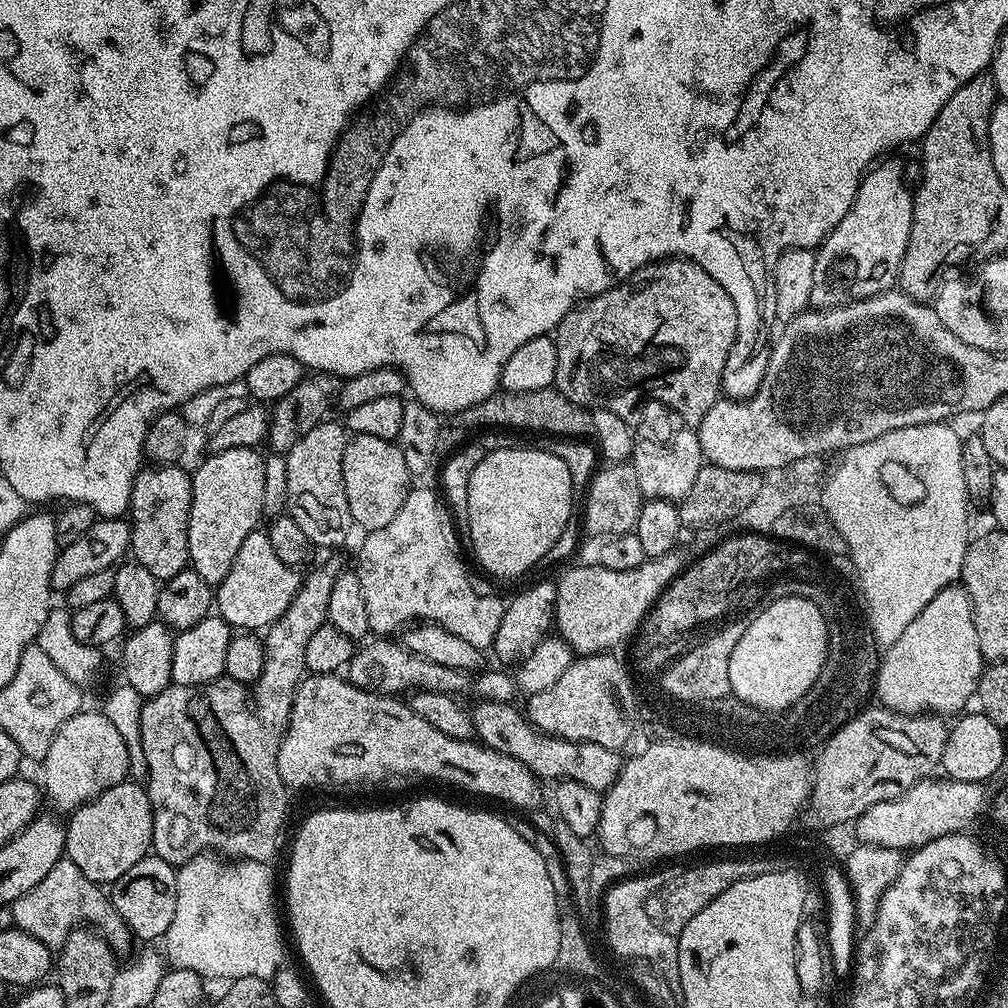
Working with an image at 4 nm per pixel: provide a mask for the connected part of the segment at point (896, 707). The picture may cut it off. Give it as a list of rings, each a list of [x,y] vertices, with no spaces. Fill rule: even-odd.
[[[959,583],[947,584],[926,602],[922,614],[902,630],[898,642],[883,649],[874,696],[883,707],[907,716],[959,713],[969,707],[968,699],[975,697],[985,667],[978,646],[978,630],[974,630],[970,598]]]

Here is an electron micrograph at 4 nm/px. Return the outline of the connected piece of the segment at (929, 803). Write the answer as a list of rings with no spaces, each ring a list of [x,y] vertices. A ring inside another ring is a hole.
[[[925,778],[920,780],[906,794],[893,800],[878,802],[870,806],[854,821],[856,840],[862,844],[886,846],[911,850],[921,848],[934,838],[942,838],[946,834],[963,832],[971,829],[971,824],[990,808],[989,785],[985,781],[962,782],[947,778]]]

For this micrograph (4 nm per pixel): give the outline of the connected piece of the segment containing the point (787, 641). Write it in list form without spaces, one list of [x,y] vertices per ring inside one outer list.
[[[787,596],[774,601],[752,622],[746,626],[746,634],[738,638],[738,646],[734,646],[734,654],[730,654],[730,686],[731,695],[735,696],[743,704],[749,704],[752,708],[760,708],[766,711],[770,706],[779,706],[788,699],[800,694],[816,680],[824,665],[826,650],[828,649],[828,632],[826,619],[814,602],[801,596]]]

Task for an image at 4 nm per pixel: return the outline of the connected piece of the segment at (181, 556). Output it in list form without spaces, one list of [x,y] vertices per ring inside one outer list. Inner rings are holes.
[[[175,464],[144,466],[141,467],[140,472],[136,475],[136,481],[132,484],[132,497],[130,498],[130,506],[128,507],[132,526],[132,546],[130,552],[134,557],[135,563],[146,566],[146,570],[150,570],[150,574],[154,574],[154,578],[161,582],[174,578],[174,574],[178,574],[183,568],[189,567],[190,534],[188,533],[188,523],[190,522],[190,506],[192,505],[192,478],[187,471],[184,473],[182,469],[183,467]]]

